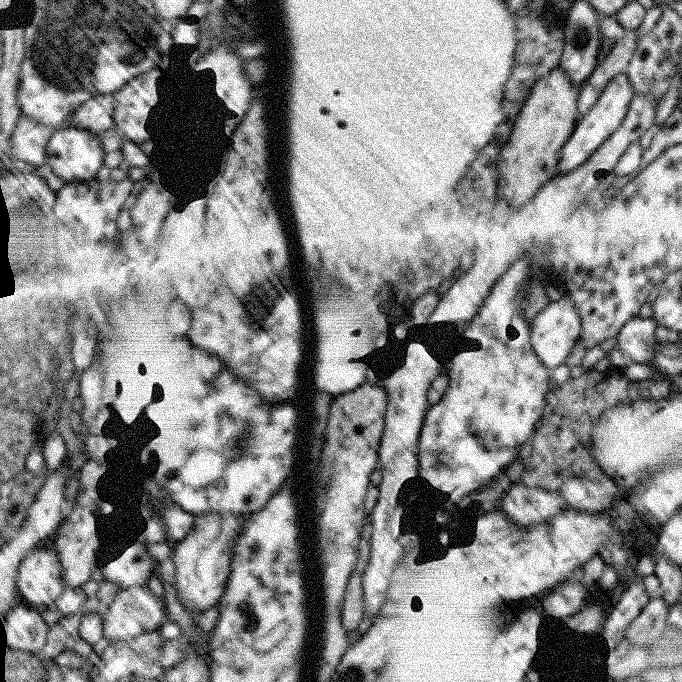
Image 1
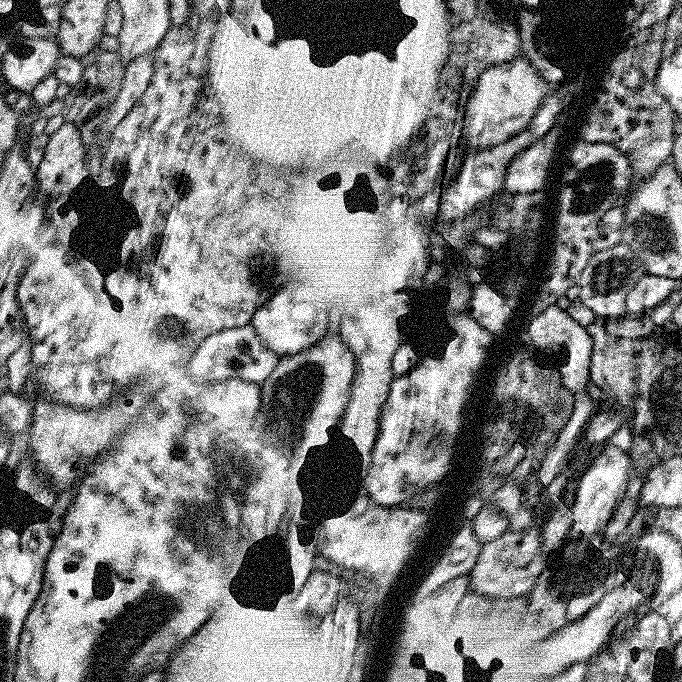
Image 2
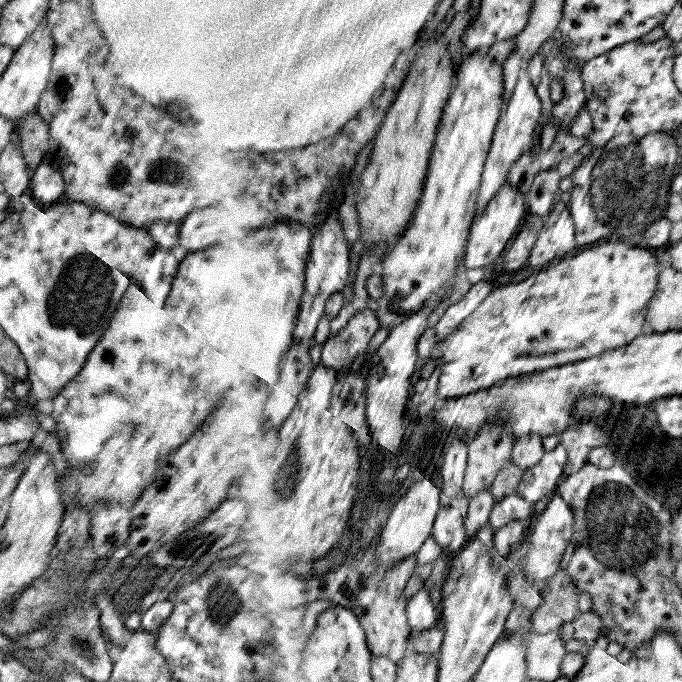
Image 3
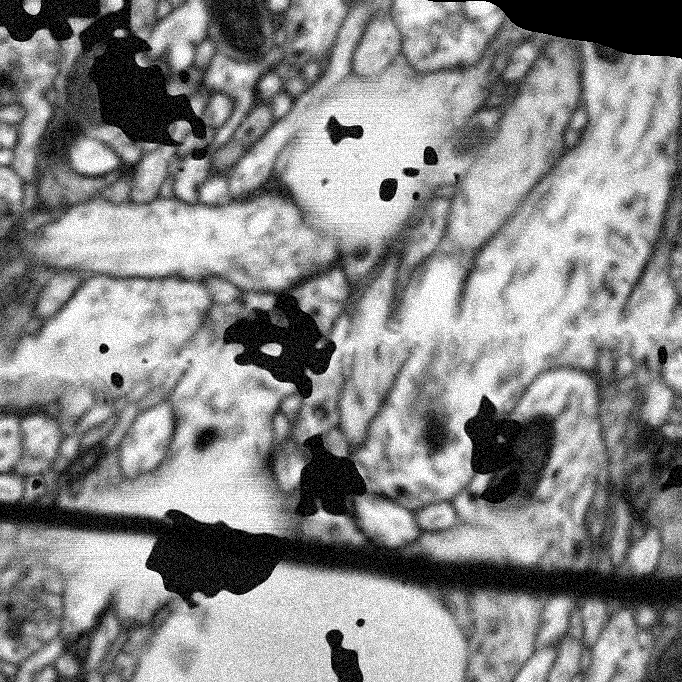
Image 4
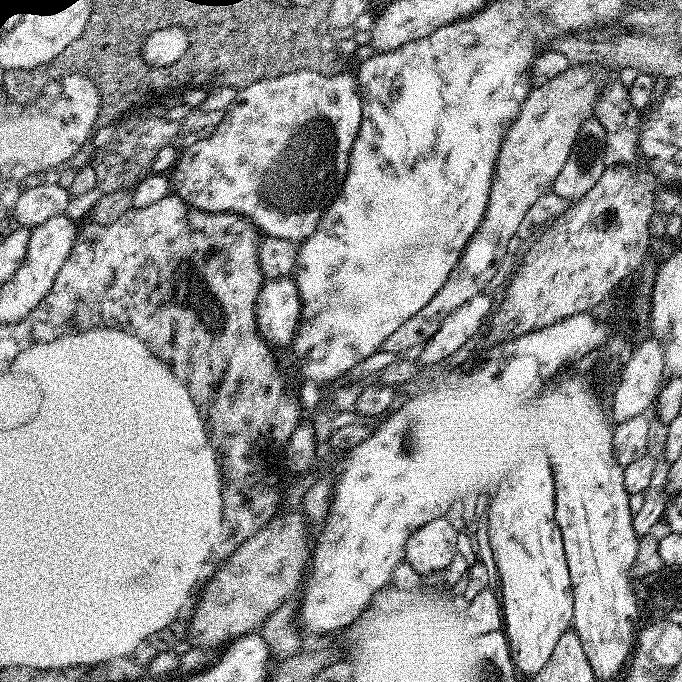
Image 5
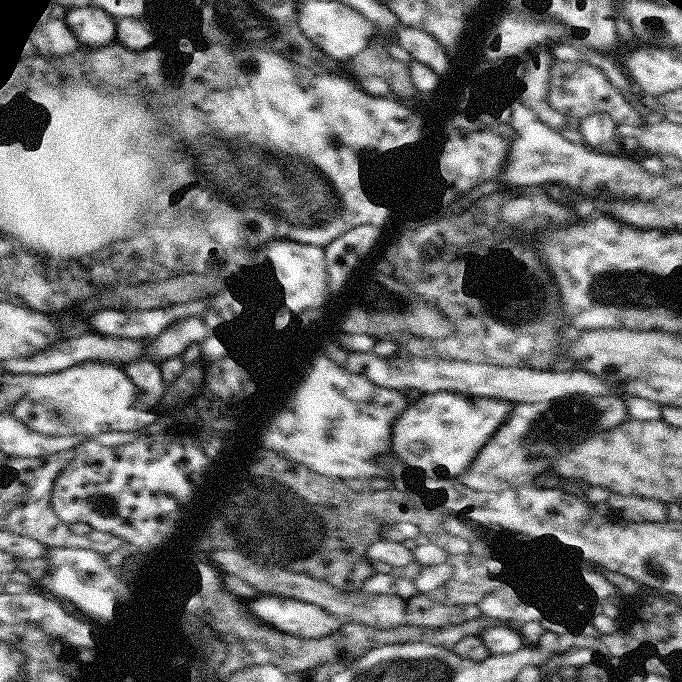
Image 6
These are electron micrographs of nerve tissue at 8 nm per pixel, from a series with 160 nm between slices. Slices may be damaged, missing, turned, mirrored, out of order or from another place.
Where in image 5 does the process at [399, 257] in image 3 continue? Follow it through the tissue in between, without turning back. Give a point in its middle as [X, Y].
[403, 475]

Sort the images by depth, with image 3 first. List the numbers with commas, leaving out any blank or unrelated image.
3, 5, 4, 1, 2, 6

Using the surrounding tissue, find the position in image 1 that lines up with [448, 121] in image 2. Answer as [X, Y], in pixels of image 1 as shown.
[496, 131]

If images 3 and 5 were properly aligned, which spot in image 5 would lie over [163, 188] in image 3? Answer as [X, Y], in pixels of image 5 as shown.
[211, 283]

